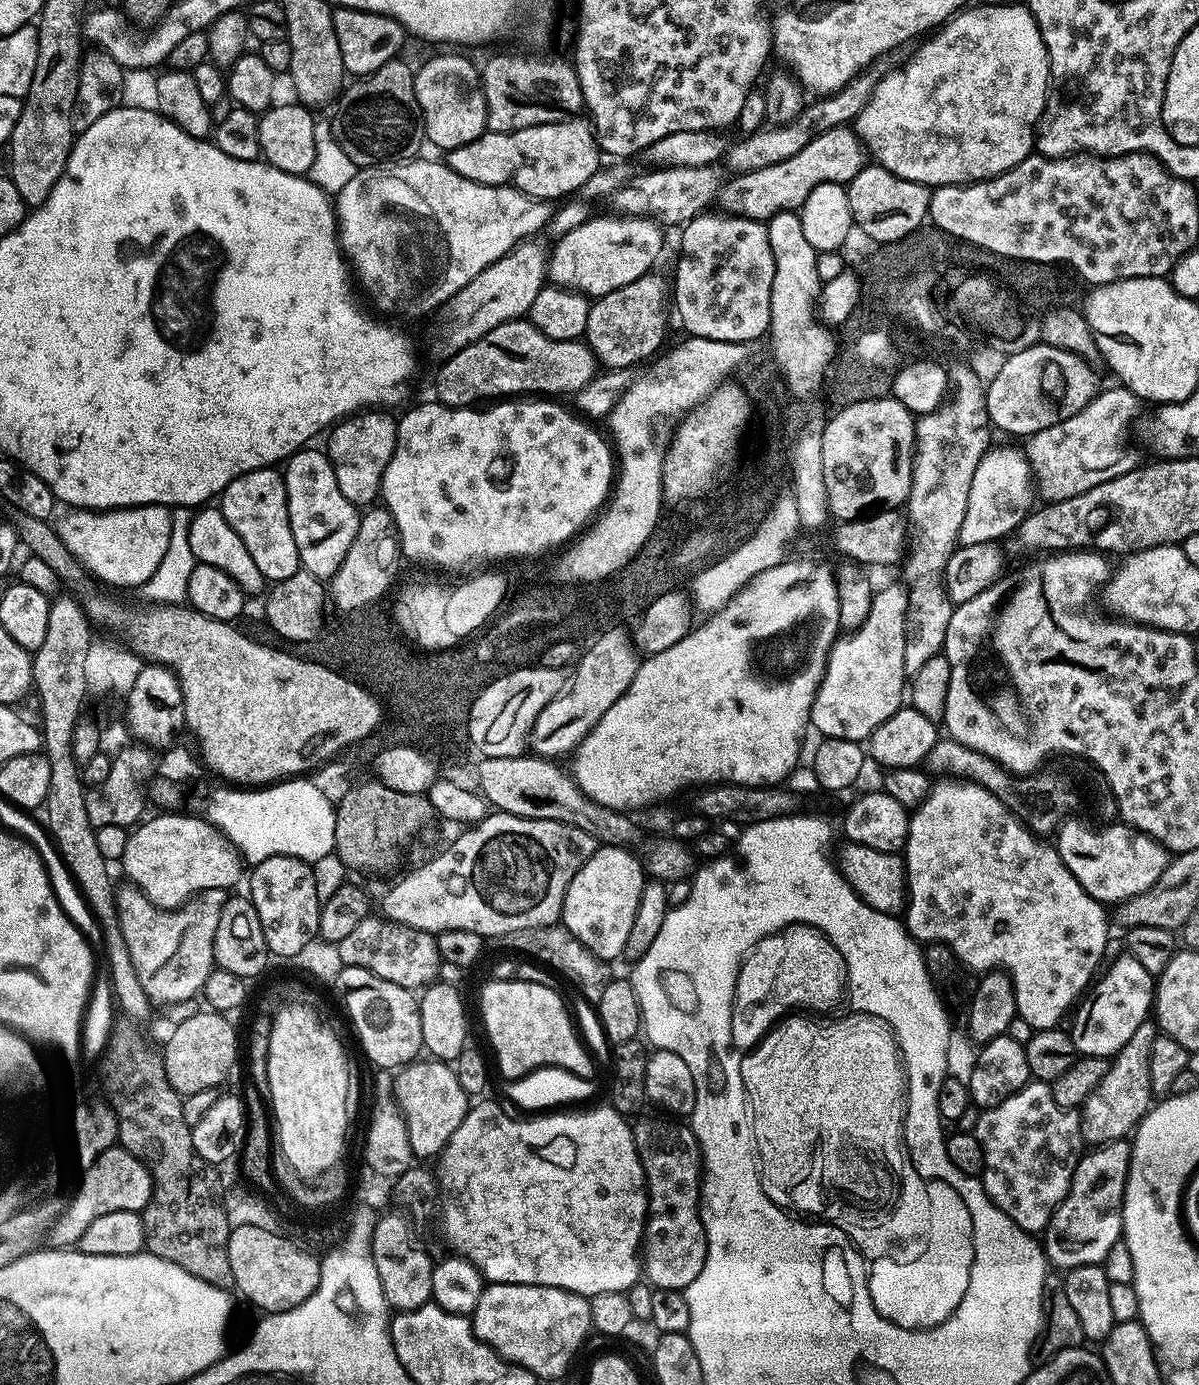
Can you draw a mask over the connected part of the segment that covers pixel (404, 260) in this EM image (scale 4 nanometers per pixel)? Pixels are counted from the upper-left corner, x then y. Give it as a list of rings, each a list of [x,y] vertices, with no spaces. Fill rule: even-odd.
[[[412,160],[408,164],[408,168],[396,168],[391,172],[388,168],[364,168],[361,167],[354,174],[354,178],[350,178],[350,182],[346,182],[346,186],[342,186],[342,190],[335,197],[334,207],[336,210],[336,219],[338,221],[338,235],[340,238],[340,247],[350,263],[353,273],[364,283],[364,288],[381,304],[384,308],[397,308],[400,312],[409,312],[410,315],[416,316],[419,312],[428,312],[431,308],[439,309],[447,304],[448,300],[454,294],[458,294],[458,290],[462,290],[462,286],[466,286],[474,278],[478,278],[478,274],[482,274],[482,270],[486,270],[486,266],[490,266],[494,262],[498,262],[504,256],[509,255],[519,245],[521,240],[527,240],[533,237],[539,228],[543,229],[554,210],[553,207],[543,200],[530,198],[524,192],[511,186],[496,187],[494,185],[480,185],[478,182],[468,181],[464,177],[460,177],[454,170],[448,168],[446,163],[436,160]]]

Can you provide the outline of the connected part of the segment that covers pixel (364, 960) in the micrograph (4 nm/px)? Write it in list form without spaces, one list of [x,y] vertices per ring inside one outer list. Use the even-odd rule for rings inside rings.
[[[369,914],[358,922],[354,930],[346,938],[342,938],[338,945],[344,966],[365,968],[386,982],[394,982],[413,990],[423,989],[433,983],[442,963],[435,935],[408,925],[396,924],[374,914]]]

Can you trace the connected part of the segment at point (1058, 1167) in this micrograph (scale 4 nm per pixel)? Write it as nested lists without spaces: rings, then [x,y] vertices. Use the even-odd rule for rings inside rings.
[[[1033,1079],[1022,1090],[1010,1094],[1010,1098],[1006,1098],[1006,1102],[998,1102],[998,1106],[983,1109],[976,1123],[974,1135],[982,1146],[984,1164],[990,1164],[990,1166],[994,1166],[994,1170],[1000,1170],[998,1172],[1000,1176],[994,1176],[990,1172],[982,1173],[986,1194],[990,1194],[990,1198],[998,1206],[998,1210],[1006,1210],[1006,1214],[1010,1214],[1010,1219],[1018,1222],[1018,1226],[1022,1226],[1022,1230],[1038,1234],[1038,1226],[1042,1226],[1042,1222],[1036,1222],[1036,1208],[1032,1208],[1032,1210],[1016,1208],[1014,1206],[1016,1204],[1016,1190],[1012,1192],[1008,1182],[1006,1182],[1008,1178],[1016,1176],[1016,1166],[1014,1166],[1016,1160],[1010,1160],[1010,1154],[1006,1160],[1006,1150],[1016,1148],[1016,1132],[1020,1130],[1018,1116],[1052,1116],[1052,1205],[1055,1206],[1055,1208],[1050,1208],[1052,1216],[1056,1213],[1056,1207],[1066,1198],[1072,1185],[1074,1170],[1078,1166],[1080,1157],[1086,1151],[1084,1132],[1080,1129],[1082,1116],[1079,1111],[1071,1108],[1060,1108],[1052,1093],[1051,1083]],[[1006,1144],[1008,1144],[1008,1148],[1006,1148]],[[1006,1164],[1008,1164],[1008,1170],[1006,1170]]]

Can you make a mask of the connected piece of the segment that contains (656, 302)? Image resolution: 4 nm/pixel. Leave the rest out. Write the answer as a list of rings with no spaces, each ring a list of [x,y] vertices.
[[[649,272],[647,274],[642,275],[640,278],[634,280],[634,282],[630,282],[626,285],[623,285],[620,288],[616,288],[616,290],[612,290],[612,292],[608,292],[606,295],[602,295],[597,297],[588,308],[587,318],[586,318],[586,326],[583,330],[583,337],[585,344],[587,344],[588,348],[591,349],[593,354],[596,356],[597,363],[604,367],[605,369],[611,370],[627,370],[633,369],[634,365],[648,359],[650,356],[655,357],[660,351],[659,350],[664,336],[666,334],[666,326],[668,324],[668,312],[670,316],[670,303],[672,300],[672,288],[668,279],[667,280],[660,274],[656,274],[657,272]]]

